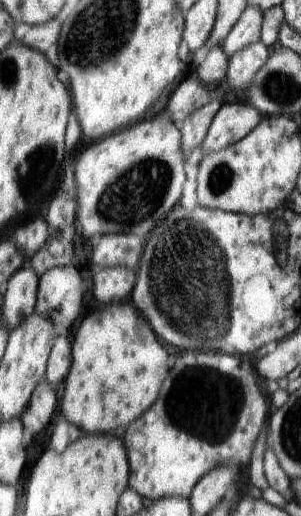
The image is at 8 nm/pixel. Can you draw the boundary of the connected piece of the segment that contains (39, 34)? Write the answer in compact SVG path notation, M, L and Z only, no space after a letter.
M55 18L43 25L20 22L17 28L17 41L28 44L41 51L54 49L61 33L61 23Z

